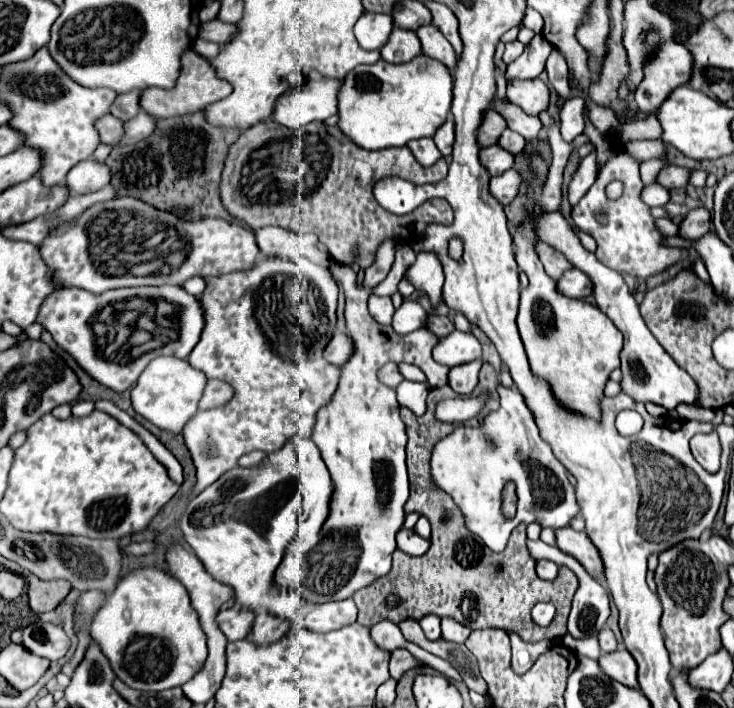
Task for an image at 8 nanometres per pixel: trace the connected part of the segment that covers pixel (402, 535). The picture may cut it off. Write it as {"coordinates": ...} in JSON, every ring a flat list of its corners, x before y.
{"coordinates":[[403,528,403,530,397,534,397,548,403,550,403,552,407,552,407,554,411,554,411,556,421,556,421,554,425,554,427,548,429,548,429,540,421,538,421,536,415,534,413,530,405,530,405,528]]}

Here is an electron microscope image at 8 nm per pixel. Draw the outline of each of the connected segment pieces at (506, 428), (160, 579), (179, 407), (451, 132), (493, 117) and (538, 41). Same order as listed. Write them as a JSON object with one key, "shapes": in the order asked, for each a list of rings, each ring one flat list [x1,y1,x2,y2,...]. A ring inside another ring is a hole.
{"shapes":[[[499,386,499,396,501,396,501,406,499,410,491,412,481,428,469,428,469,426,457,426,451,434,441,438,431,452,429,460,429,474,431,482,437,488,443,488,455,504,461,508,467,520,467,528,477,534,493,552,503,552,507,546,507,540,511,532,519,524,541,524,543,528,565,528,571,524,573,518,579,516,579,504,575,500,575,490,567,480,567,470,563,464,553,456,551,448,541,440,539,430,535,426,535,420,529,412,529,408,523,402,523,396,519,394,517,388,503,388],[507,480,513,480,517,486,517,516,513,520,505,520,501,514,501,488]],[[139,568,123,576,117,590,107,598,107,604,97,612,91,626,91,638,111,660,117,678,135,690,159,692,183,686,203,668,207,658,207,638,201,630,197,612,191,608,187,590,179,584,179,580,159,568]],[[159,356,139,376,135,388,131,390,131,402,135,412,141,414,145,420,149,420,161,430,181,436,187,420,191,420,191,416,199,412,199,400,203,396,205,384,205,374,191,368,187,360,179,360,175,356]],[[449,118,449,120,437,130,437,134,433,136,439,152,441,152,445,158,451,156,451,148,453,148,453,142,455,142,455,128,453,128,453,126,455,126,455,124,453,124,453,118]],[[493,108,485,114,483,118,483,124,479,128,479,146,491,146,491,144,497,144,499,142,499,136,501,132,507,128,507,122,503,120,503,116,499,116,499,112,495,112]],[[535,34,533,42,525,48,525,52,507,66,507,80,531,80,537,78,545,70,545,56,549,56,553,46,545,40,543,34]]]}

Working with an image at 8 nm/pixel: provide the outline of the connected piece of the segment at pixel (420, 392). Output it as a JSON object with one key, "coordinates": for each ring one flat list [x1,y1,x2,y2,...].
{"coordinates":[[401,382,397,386,397,400,401,406,413,410,417,416,421,416,425,412,425,398,429,392,429,384,427,382]]}

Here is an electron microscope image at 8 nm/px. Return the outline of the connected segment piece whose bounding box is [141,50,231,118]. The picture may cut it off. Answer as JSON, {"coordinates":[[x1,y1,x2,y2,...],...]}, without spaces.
{"coordinates":[[187,50,183,54,183,62,181,62,181,74,177,78,175,88,171,90,163,90,163,88,147,88,141,94,141,108,155,116,155,118,171,118,171,116,183,116,183,114,193,114,193,112,201,112,205,110,209,104,219,102,221,98,231,94,231,84,227,84,225,80,219,80,219,76,215,76,215,68,211,68,211,62,207,58,203,58,201,54,197,54,195,50]]}

